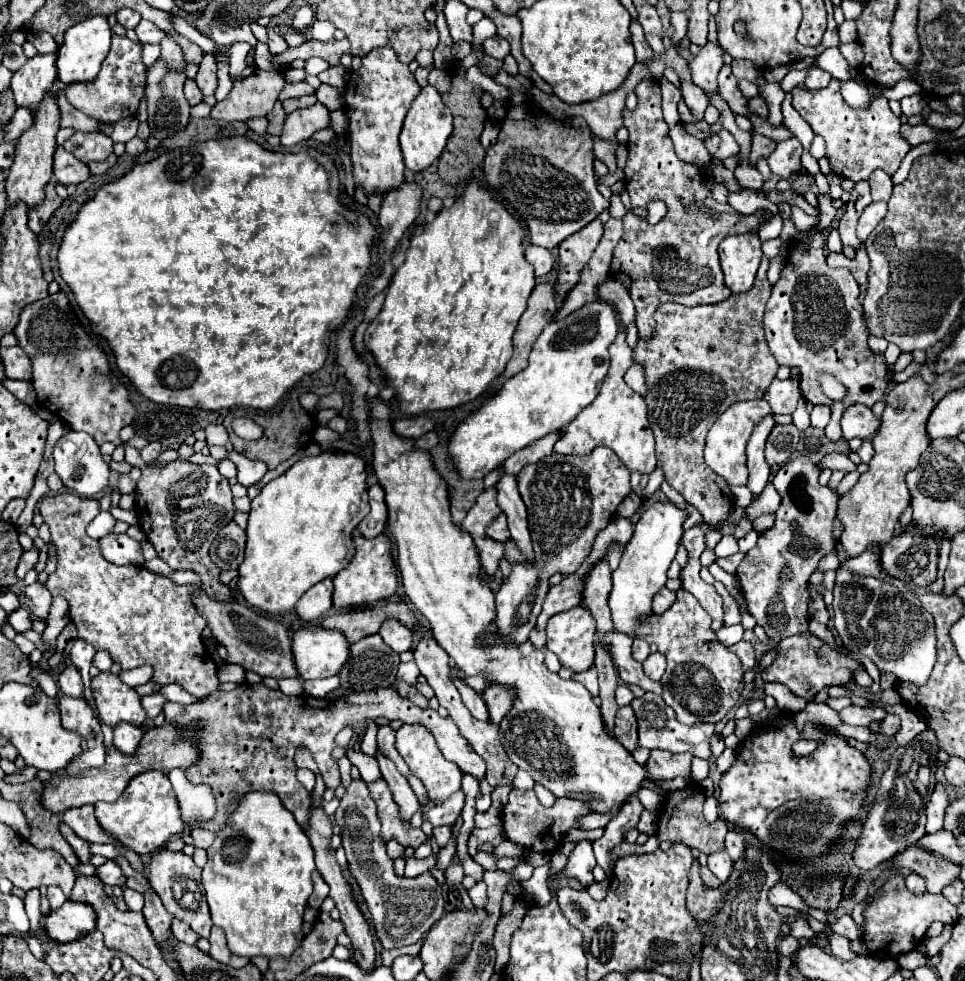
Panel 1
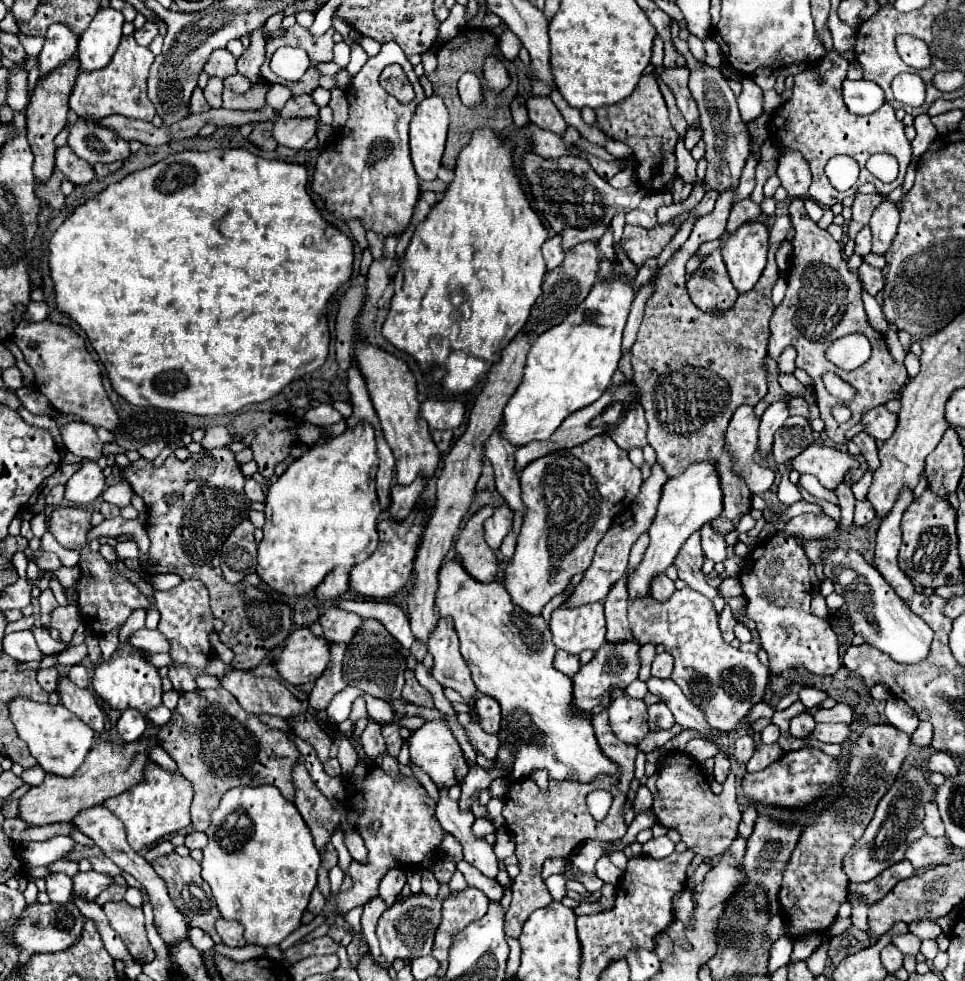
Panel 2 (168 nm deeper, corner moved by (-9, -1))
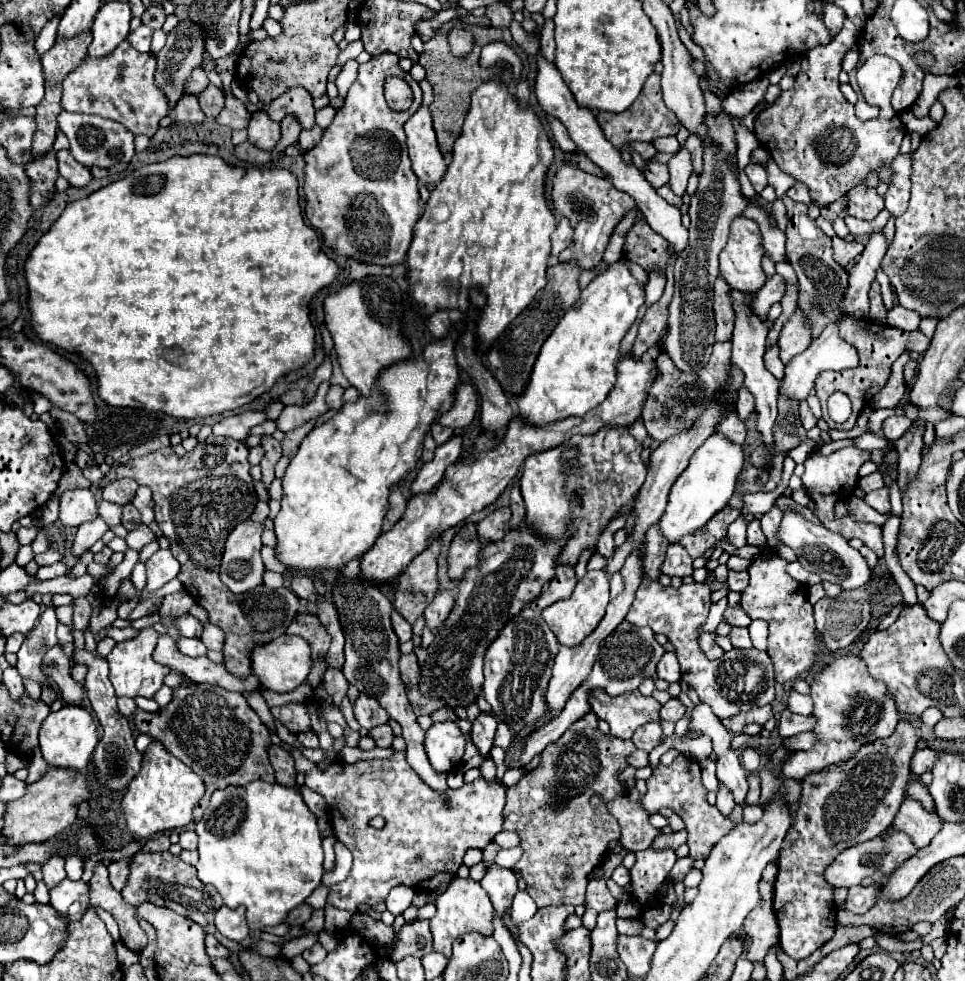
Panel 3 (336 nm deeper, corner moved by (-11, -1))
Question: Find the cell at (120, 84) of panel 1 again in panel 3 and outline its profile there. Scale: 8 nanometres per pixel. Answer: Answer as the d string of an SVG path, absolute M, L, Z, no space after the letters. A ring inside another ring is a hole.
M128 41L120 43L106 57L86 57L62 81L62 107L72 113L92 113L104 119L122 123L134 135L152 137L158 121L168 115L170 105L166 95L154 81L156 57L152 53L138 53Z

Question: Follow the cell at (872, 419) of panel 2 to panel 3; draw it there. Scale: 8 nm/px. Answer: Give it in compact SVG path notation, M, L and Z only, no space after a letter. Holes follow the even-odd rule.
M892 415L892 417L888 417L884 421L882 433L884 433L884 437L888 441L896 441L896 439L900 439L910 429L910 425L912 425L912 421L908 417L904 417L904 415Z

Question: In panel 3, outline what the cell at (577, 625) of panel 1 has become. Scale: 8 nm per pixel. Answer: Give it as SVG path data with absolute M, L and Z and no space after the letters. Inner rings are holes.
M588 571L576 585L574 593L568 599L556 601L542 611L542 619L548 623L552 633L556 635L560 645L578 645L586 635L590 635L596 625L602 621L606 605L610 601L608 595L608 575L604 571Z

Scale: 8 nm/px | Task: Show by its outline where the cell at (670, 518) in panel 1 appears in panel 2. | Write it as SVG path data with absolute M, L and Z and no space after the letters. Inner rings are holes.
M708 461L690 465L690 469L686 469L684 475L666 481L664 487L662 487L662 497L660 497L660 503L658 503L656 517L654 517L650 531L648 531L650 533L650 545L644 551L640 565L628 575L630 601L634 601L638 597L648 597L652 579L656 575L664 573L674 563L674 559L676 559L678 551L682 549L682 545L686 543L686 539L694 531L698 531L702 525L716 519L720 515L720 511L722 511L720 481L714 473L714 465L710 465Z

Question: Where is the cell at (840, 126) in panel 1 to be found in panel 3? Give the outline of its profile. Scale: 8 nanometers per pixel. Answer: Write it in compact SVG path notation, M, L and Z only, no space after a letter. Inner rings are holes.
M846 17L832 43L814 47L802 55L794 87L786 91L776 105L764 109L754 119L754 135L758 141L766 145L784 173L808 185L812 199L820 207L844 197L858 181L866 179L872 169L882 181L890 183L890 163L898 155L906 135L902 121L888 101L880 105L880 115L876 119L860 121L854 115L854 105L842 97L838 73L842 71L842 59L856 43L858 33L858 27Z

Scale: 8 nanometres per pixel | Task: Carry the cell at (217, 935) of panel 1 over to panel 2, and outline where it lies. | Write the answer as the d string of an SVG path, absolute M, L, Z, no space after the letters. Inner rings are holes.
M218 919L216 921L216 929L218 929L218 935L224 941L224 945L228 945L228 947L244 947L246 945L246 941L242 937L240 923Z

